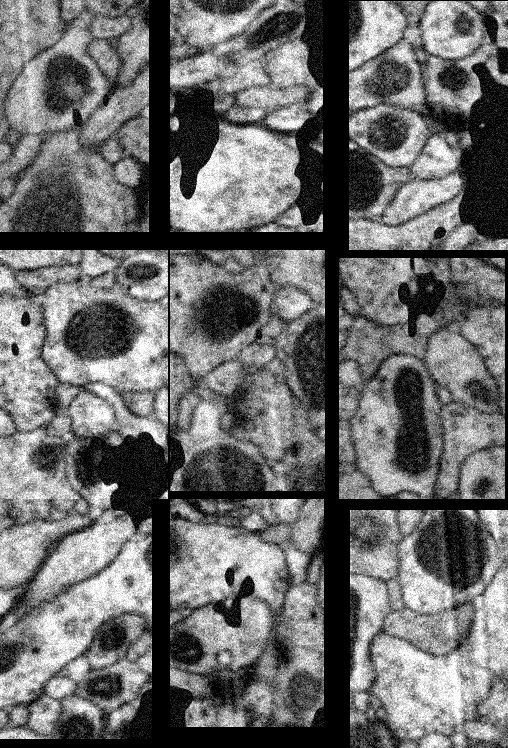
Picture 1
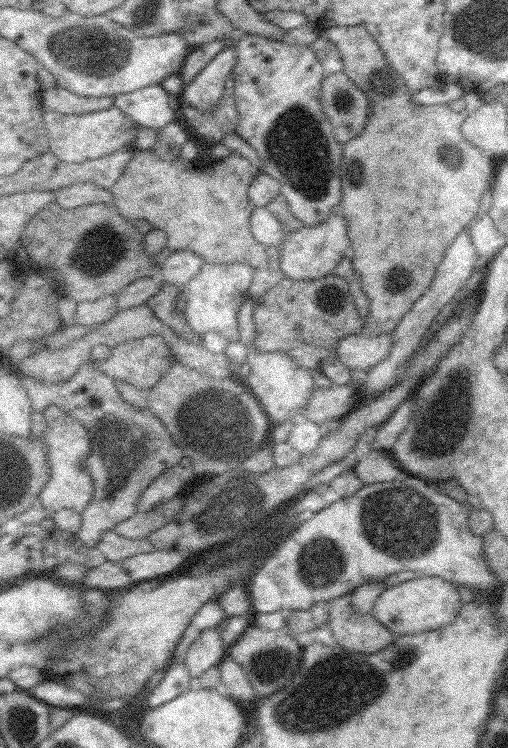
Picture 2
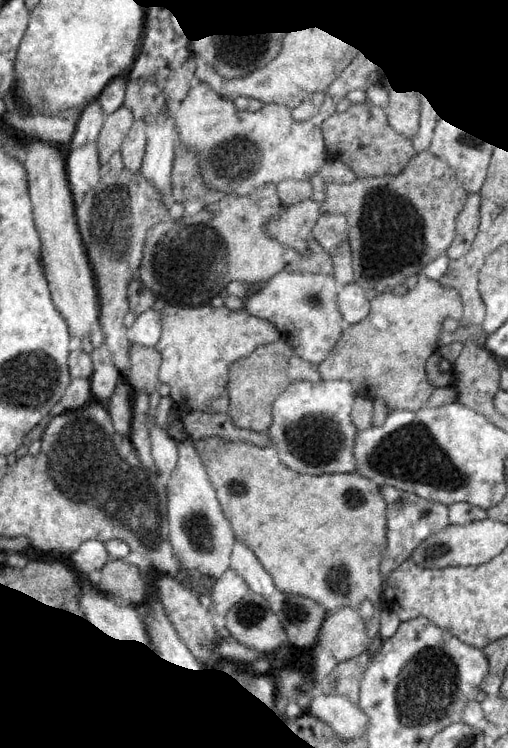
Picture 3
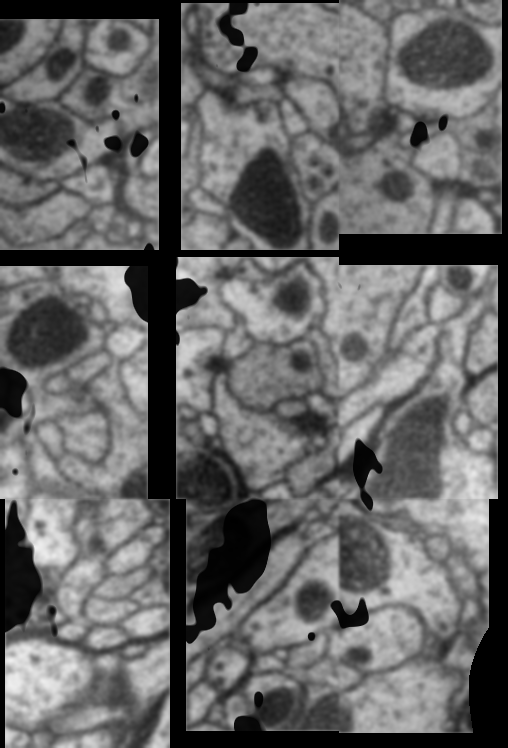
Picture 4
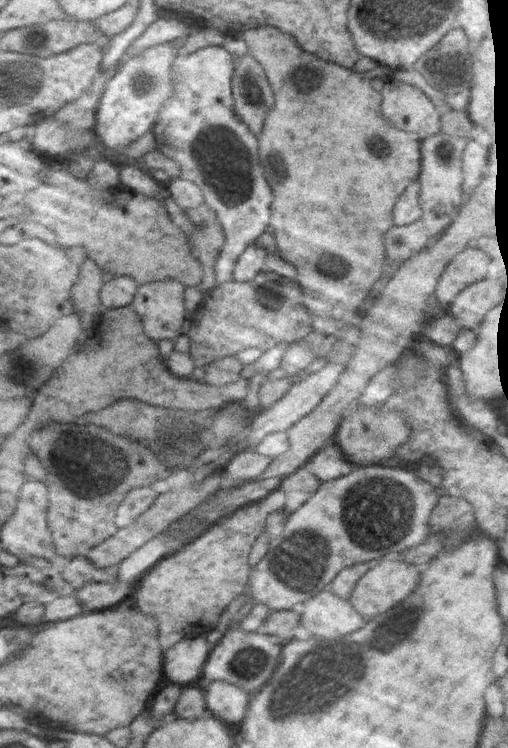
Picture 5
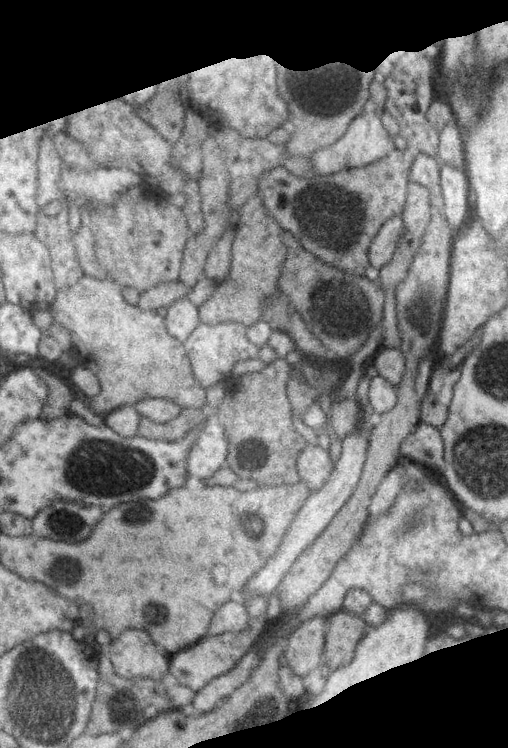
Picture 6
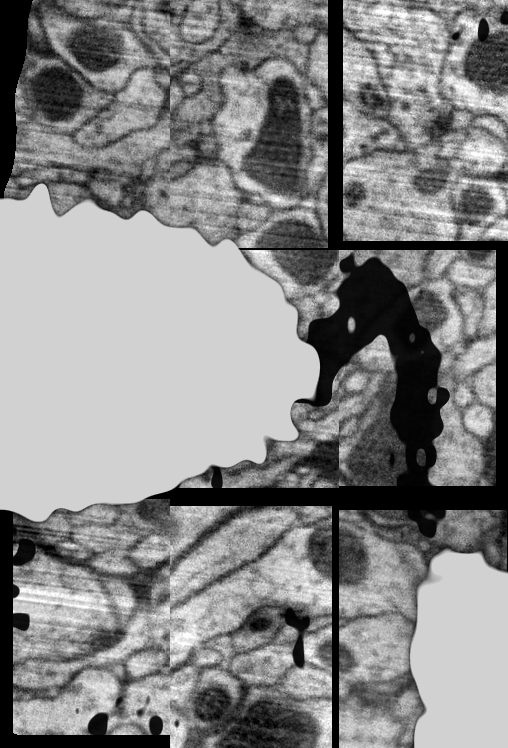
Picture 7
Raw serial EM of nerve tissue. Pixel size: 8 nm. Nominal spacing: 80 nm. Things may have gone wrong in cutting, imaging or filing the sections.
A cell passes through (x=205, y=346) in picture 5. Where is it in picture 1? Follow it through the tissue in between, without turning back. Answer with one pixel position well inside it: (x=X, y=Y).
(x=438, y=635)

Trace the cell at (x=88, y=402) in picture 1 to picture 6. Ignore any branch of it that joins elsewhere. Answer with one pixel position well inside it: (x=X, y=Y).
(x=133, y=655)

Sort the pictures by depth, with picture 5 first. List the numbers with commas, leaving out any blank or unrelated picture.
5, 6, 2, 4, 3, 7, 1

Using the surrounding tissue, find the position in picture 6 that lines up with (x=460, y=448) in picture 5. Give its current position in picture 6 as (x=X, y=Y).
(x=467, y=568)

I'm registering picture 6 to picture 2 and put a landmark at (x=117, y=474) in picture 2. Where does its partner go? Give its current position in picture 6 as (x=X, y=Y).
(x=359, y=197)

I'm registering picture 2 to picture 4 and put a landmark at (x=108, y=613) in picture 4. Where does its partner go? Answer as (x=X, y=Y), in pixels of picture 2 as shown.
(x=124, y=552)

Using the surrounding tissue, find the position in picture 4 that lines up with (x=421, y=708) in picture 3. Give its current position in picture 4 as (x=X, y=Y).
(x=463, y=53)

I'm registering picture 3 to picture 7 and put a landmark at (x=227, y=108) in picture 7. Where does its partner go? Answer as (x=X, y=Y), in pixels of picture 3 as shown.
(x=477, y=423)

